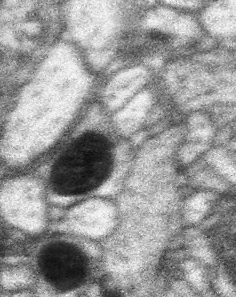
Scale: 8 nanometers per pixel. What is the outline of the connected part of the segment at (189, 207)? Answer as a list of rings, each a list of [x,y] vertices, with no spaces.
[[[202,189],[186,197],[182,205],[184,227],[198,227],[200,223],[208,223],[208,219],[215,215],[214,210],[218,206],[218,201],[220,195],[214,189]]]

